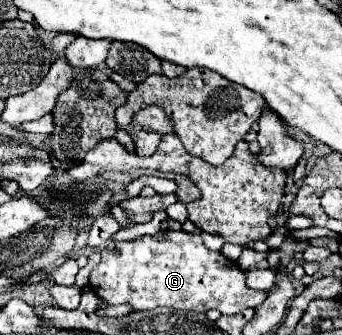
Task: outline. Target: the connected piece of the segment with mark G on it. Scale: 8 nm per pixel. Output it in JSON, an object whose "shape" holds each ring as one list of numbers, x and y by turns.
{"shape":[[166,230,130,242,114,242,100,256,100,264,90,274,90,288,110,306,130,304,132,312,168,306,194,312,216,308,226,316,234,316,244,308,256,308,266,298,266,292,262,294,246,286,244,272,236,262,224,258,222,252,208,250,198,234,184,230]]}

